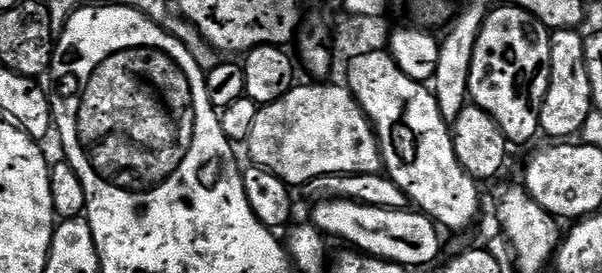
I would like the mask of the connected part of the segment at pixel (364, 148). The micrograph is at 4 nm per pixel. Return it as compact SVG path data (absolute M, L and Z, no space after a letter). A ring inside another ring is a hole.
M310 82L314 84L302 84L292 87L288 90L288 94L284 94L284 98L276 98L276 102L261 105L252 124L251 132L244 141L244 148L250 151L250 156L257 167L268 170L272 174L276 174L276 178L280 178L284 183L291 186L301 186L309 182L312 178L320 178L324 174L379 174L383 171L382 151L378 145L378 135L374 132L374 127L370 125L370 119L364 114L364 110L356 102L356 98L350 93L349 87L338 84L326 84L330 82Z

